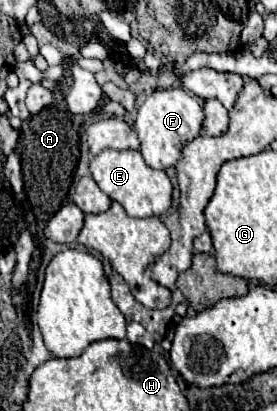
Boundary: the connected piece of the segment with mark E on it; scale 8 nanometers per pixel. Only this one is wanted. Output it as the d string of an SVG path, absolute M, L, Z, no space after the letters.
M103 150L91 160L91 174L101 192L119 202L133 218L161 216L171 206L173 186L163 170L149 168L137 150Z

